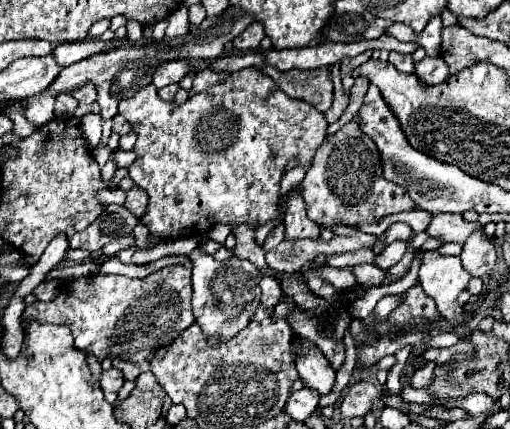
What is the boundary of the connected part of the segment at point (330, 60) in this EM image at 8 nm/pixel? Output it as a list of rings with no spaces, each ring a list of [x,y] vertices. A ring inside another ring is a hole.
[[[382,37],[378,41],[360,41],[360,43],[322,43],[316,47],[302,47],[302,49],[270,49],[264,55],[264,63],[276,67],[278,71],[288,69],[318,69],[318,67],[330,67],[344,57],[354,57],[358,53],[364,53],[368,49],[388,49],[388,51],[400,51],[400,53],[414,53],[420,49],[418,43],[402,43],[394,37]]]

